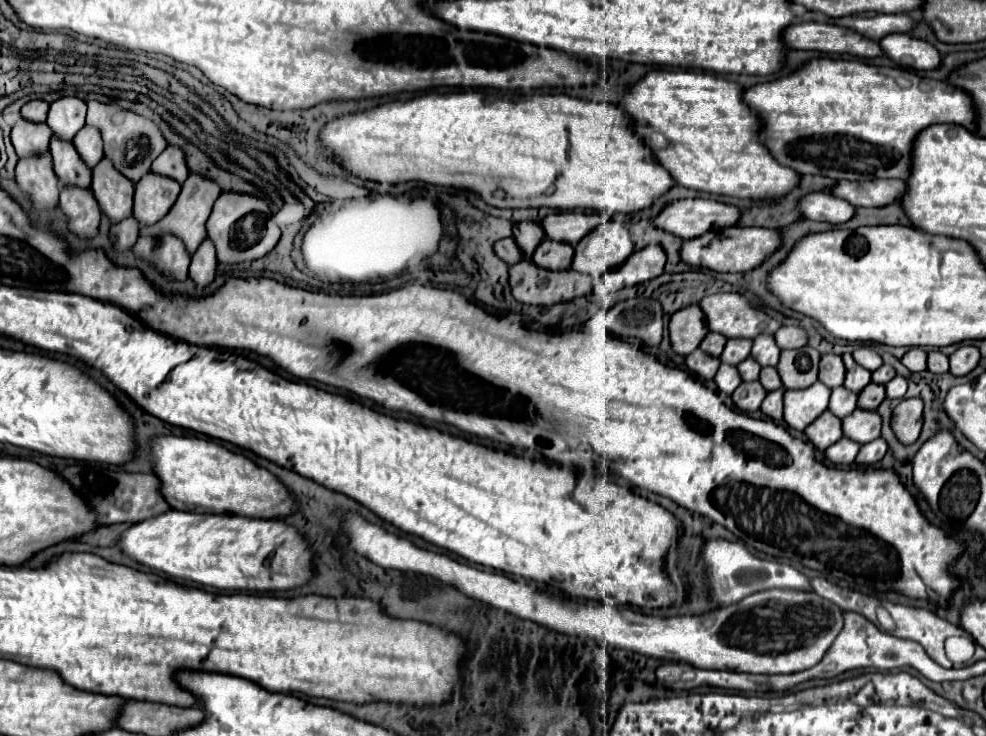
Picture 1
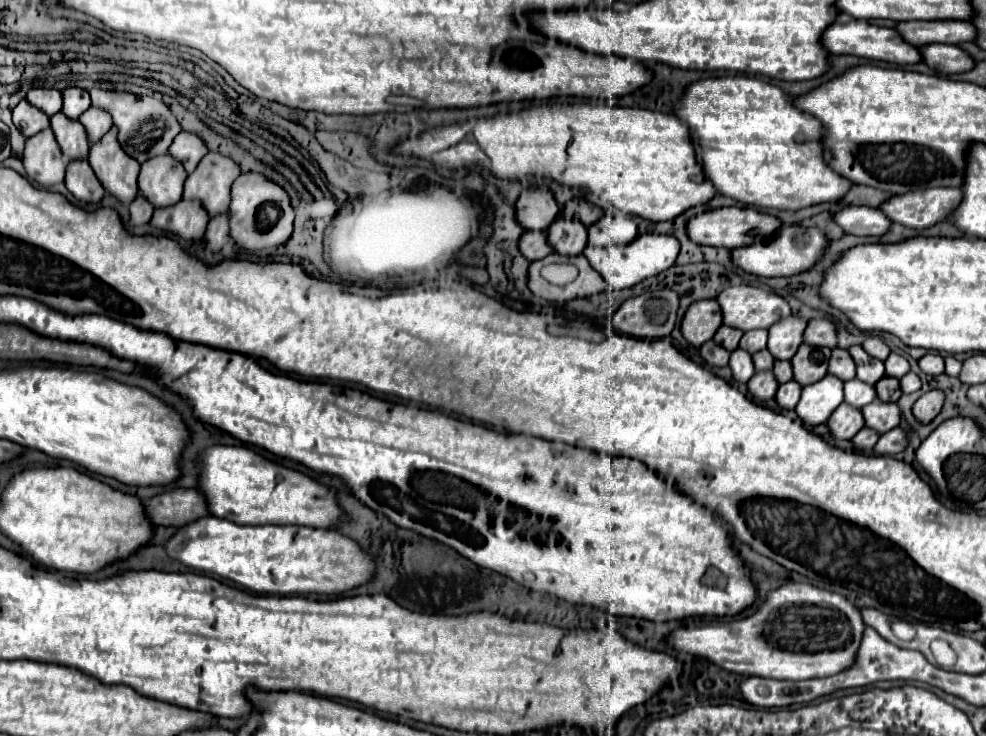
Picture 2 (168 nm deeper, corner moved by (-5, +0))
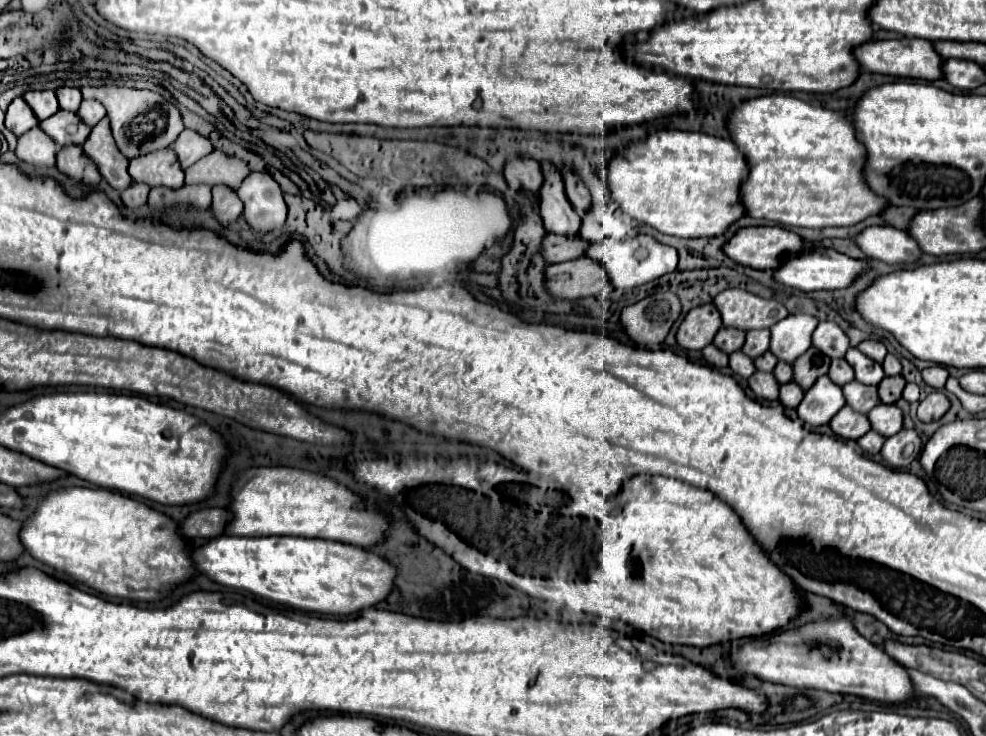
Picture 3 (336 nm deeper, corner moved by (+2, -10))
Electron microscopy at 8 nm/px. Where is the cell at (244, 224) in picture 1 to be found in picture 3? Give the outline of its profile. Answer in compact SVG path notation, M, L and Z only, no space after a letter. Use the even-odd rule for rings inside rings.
M251 172L237 190L245 204L245 220L259 232L281 228L287 218L287 206L279 184L267 172Z

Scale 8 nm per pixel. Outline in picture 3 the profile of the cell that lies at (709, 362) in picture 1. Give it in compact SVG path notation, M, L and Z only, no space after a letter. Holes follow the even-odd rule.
M709 344L703 348L703 358L715 368L725 368L729 364L729 356L725 352L721 352L715 344Z

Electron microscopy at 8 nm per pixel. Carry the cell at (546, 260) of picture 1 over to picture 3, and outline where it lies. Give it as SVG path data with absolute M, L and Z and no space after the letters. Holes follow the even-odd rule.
M541 162L543 184L541 184L541 218L547 232L555 234L577 234L581 218L575 214L573 206L567 202L563 192L561 172L551 162Z

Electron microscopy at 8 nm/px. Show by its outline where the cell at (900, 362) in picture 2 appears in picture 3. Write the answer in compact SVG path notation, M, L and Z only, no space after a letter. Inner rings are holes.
M887 354L883 360L883 370L885 370L885 376L897 376L901 374L901 362L893 354Z

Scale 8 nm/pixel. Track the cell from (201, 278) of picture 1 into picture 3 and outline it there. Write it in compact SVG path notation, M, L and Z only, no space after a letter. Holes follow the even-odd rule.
M215 184L213 186L213 208L215 208L215 216L223 224L227 224L227 222L235 222L241 216L243 202L239 200L239 196L233 188Z

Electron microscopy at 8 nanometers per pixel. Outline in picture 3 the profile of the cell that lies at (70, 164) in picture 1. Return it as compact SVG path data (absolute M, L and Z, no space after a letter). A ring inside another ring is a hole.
M57 110L47 120L41 120L39 128L45 130L59 146L83 144L91 132L91 128L77 114L67 110Z

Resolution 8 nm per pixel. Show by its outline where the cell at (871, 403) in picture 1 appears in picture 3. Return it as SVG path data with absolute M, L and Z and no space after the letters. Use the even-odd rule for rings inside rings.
M901 374L897 376L887 376L879 384L879 396L883 404L895 404L901 398L901 392L905 388L905 378Z

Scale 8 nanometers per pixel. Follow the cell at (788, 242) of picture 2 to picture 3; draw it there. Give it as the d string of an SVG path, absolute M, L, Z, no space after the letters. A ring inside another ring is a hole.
M817 246L811 252L801 252L801 254L789 258L787 262L783 262L783 266L779 270L775 270L775 280L785 284L785 286L799 288L805 292L811 292L811 290L843 290L843 288L849 288L867 270L869 270L869 264L863 260L855 260L855 258L839 254L831 248Z

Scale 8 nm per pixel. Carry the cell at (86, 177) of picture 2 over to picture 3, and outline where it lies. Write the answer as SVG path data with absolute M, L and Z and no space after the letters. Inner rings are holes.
M63 146L57 152L57 168L63 174L69 174L71 178L81 180L85 184L97 184L101 180L97 166L89 156L85 156L81 146Z

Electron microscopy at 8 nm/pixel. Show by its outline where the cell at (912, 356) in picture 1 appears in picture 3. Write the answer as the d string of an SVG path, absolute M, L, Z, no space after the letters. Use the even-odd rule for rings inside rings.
M943 366L925 368L921 374L923 374L923 380L925 380L929 386L937 388L937 390L943 390L943 388L945 388L945 382L947 382L947 378L949 378L947 368L943 368Z

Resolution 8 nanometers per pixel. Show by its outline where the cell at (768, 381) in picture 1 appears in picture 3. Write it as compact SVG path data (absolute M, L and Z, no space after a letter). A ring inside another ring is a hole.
M779 362L779 364L775 366L773 374L775 374L775 378L777 378L781 384L785 384L785 382L793 380L793 366L791 366L789 362Z

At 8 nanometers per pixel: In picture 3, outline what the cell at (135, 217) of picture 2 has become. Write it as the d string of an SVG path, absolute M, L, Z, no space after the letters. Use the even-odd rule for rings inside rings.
M131 182L127 190L121 192L121 198L123 198L123 204L129 206L129 208L137 208L141 204L147 202L147 194L149 194L149 186L143 184L143 182Z

